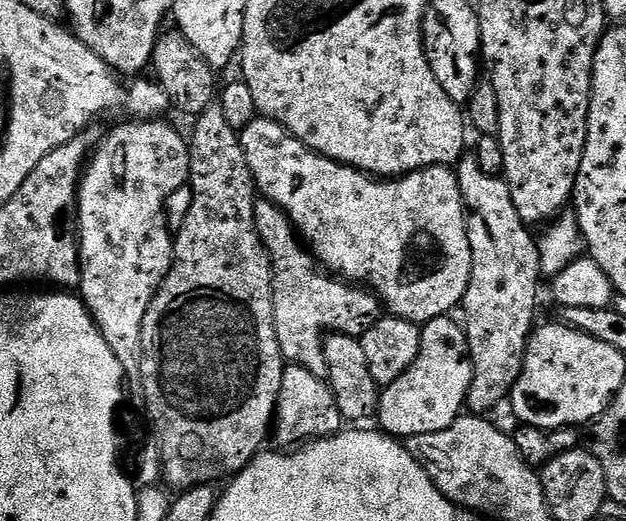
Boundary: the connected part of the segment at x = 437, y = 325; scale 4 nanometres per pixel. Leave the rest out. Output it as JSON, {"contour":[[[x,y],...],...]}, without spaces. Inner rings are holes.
{"contour":[[[445,315],[423,322],[418,359],[410,363],[406,375],[383,386],[378,410],[379,428],[383,432],[397,439],[430,435],[434,431],[446,431],[446,427],[461,416],[472,382],[472,357],[468,354],[468,337],[463,324],[452,319]]]}

